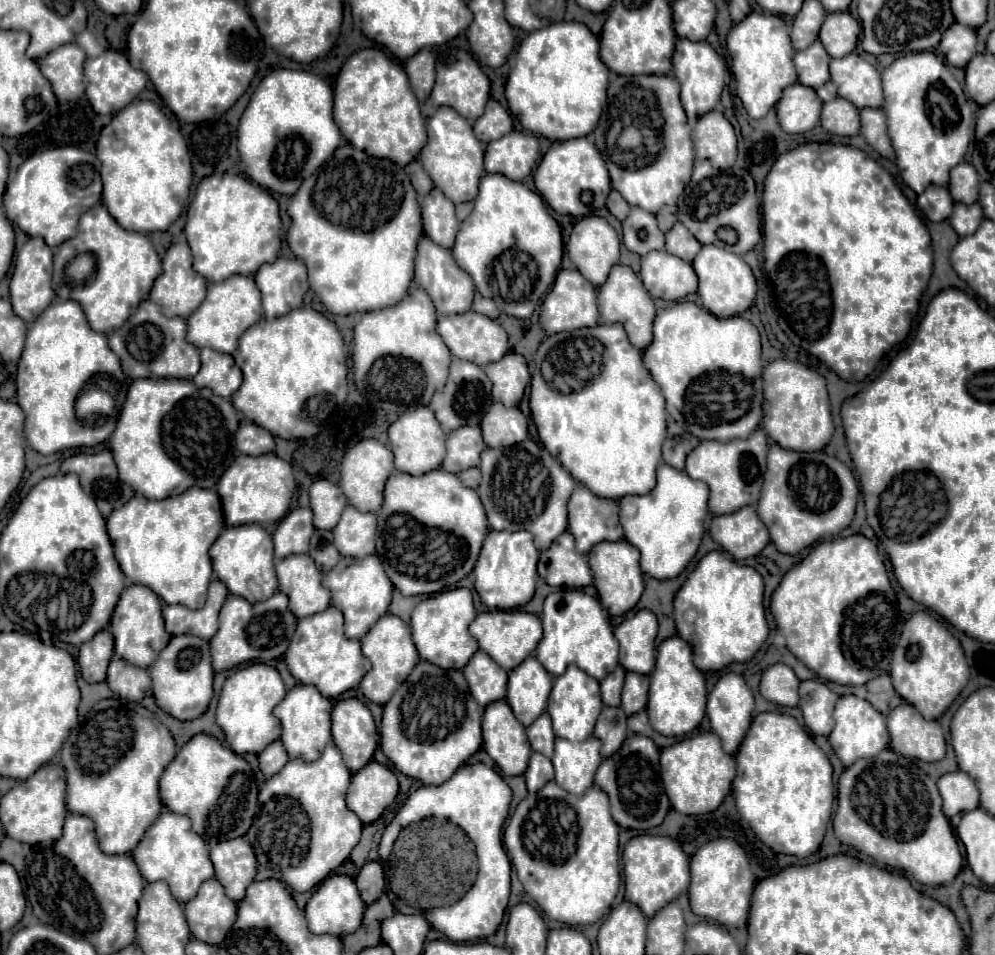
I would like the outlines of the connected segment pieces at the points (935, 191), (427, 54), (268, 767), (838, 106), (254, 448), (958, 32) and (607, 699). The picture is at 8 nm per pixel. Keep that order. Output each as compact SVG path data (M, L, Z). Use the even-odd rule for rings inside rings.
M928 186L920 196L918 196L918 208L924 212L924 216L932 222L942 222L950 218L954 200L950 198L948 188L942 186Z
M426 48L404 62L404 70L410 78L410 86L420 102L426 102L434 86L434 54Z
M280 740L272 742L270 746L266 746L266 750L262 750L258 754L258 762L260 762L260 770L266 778L274 776L278 770L282 770L282 766L288 762L288 754L286 748L282 746Z
M834 98L822 106L822 128L836 136L856 136L860 132L858 108L844 98Z
M240 422L238 434L234 434L234 440L236 440L236 450L242 454L258 456L274 450L274 436L252 422Z
M954 22L950 30L946 30L946 34L942 36L938 52L944 54L950 66L964 68L966 62L976 54L976 32L968 26Z
M618 666L612 674L608 674L600 682L604 706L620 706L620 694L622 694L622 684L624 684L624 674L626 674L626 670L622 666Z

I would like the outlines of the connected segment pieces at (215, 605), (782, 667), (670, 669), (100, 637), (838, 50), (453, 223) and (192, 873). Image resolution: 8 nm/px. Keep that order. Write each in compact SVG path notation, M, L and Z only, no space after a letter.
M214 580L208 590L208 600L204 608L190 610L186 606L164 606L166 632L176 634L192 634L204 640L210 640L218 630L218 612L222 602L226 600L228 590L220 580Z
M772 664L764 670L760 680L760 694L776 702L780 706L796 706L798 704L798 684L800 680L786 664Z
M680 636L666 638L658 646L656 668L650 678L646 712L652 728L664 736L682 736L698 728L706 712L706 682L704 674L692 664L692 648Z
M100 630L90 642L80 646L78 668L86 682L104 682L110 658L114 654L114 638L108 630Z
M850 12L828 14L820 30L820 42L832 58L842 58L856 48L860 32L862 26L850 16Z
M432 188L422 200L422 224L424 234L442 248L452 248L460 222L454 216L454 204L442 194L442 190Z
M164 810L158 816L158 822L154 822L150 830L146 830L142 842L138 842L138 846L132 850L132 858L136 860L140 874L148 882L164 880L170 886L174 898L182 904L194 898L204 880L214 878L214 866L208 858L206 842L192 832L190 820L186 816L168 810Z

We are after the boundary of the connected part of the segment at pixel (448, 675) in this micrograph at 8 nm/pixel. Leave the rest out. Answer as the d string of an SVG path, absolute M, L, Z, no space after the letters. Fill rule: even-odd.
M420 660L394 696L384 704L380 746L402 774L440 786L482 746L482 712L460 670L442 670Z

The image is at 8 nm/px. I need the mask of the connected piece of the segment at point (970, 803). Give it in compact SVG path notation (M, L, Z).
M960 770L944 774L938 780L938 790L942 794L944 806L942 812L952 818L960 812L968 812L978 808L978 788L972 778Z

